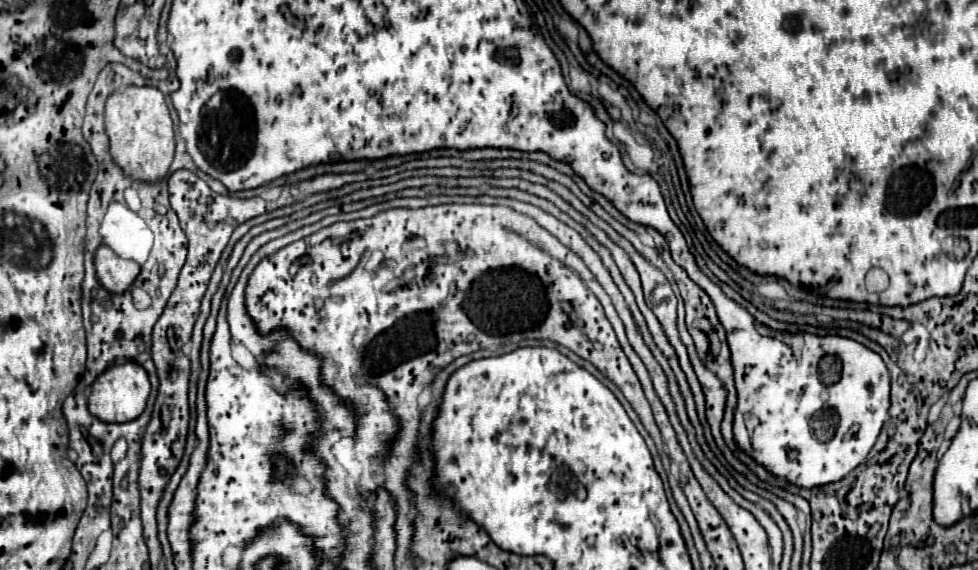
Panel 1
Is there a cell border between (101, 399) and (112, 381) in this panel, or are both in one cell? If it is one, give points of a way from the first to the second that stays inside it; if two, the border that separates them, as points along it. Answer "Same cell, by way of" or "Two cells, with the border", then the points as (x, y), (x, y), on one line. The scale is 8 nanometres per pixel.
Same cell, by way of (118, 396)

